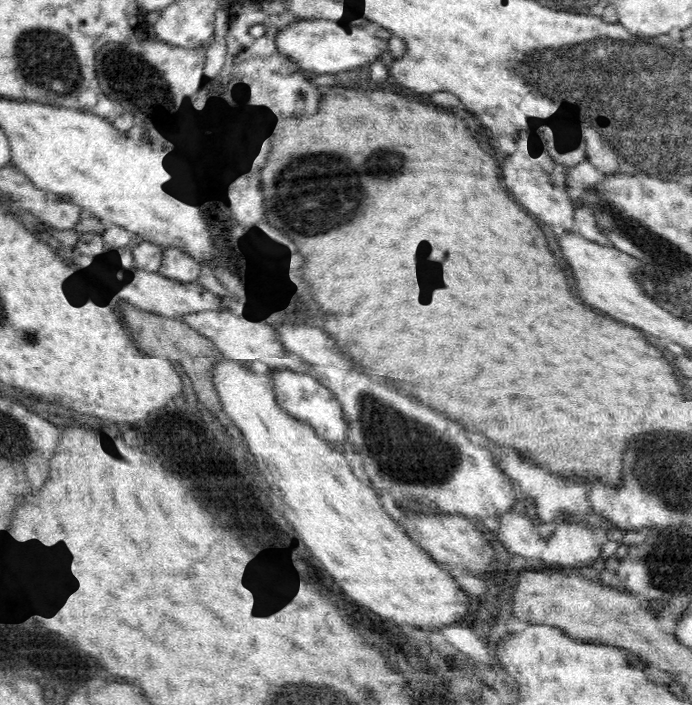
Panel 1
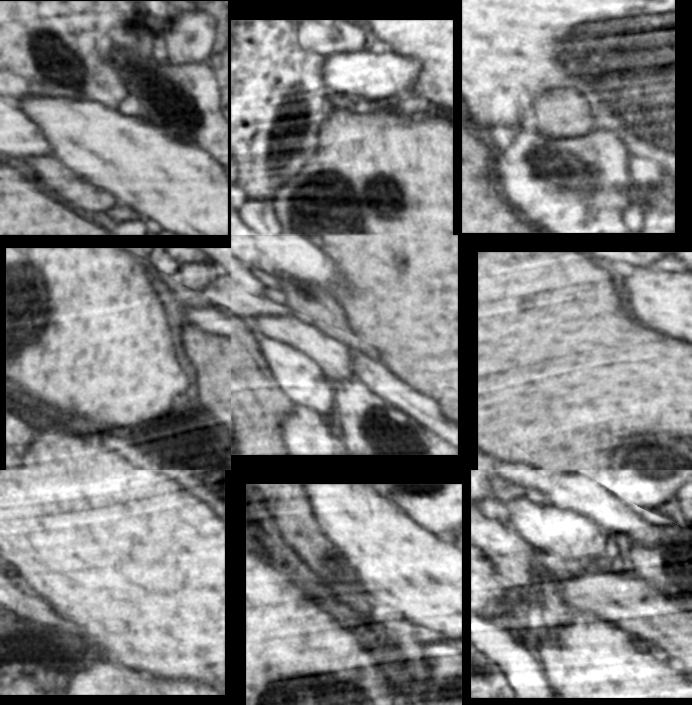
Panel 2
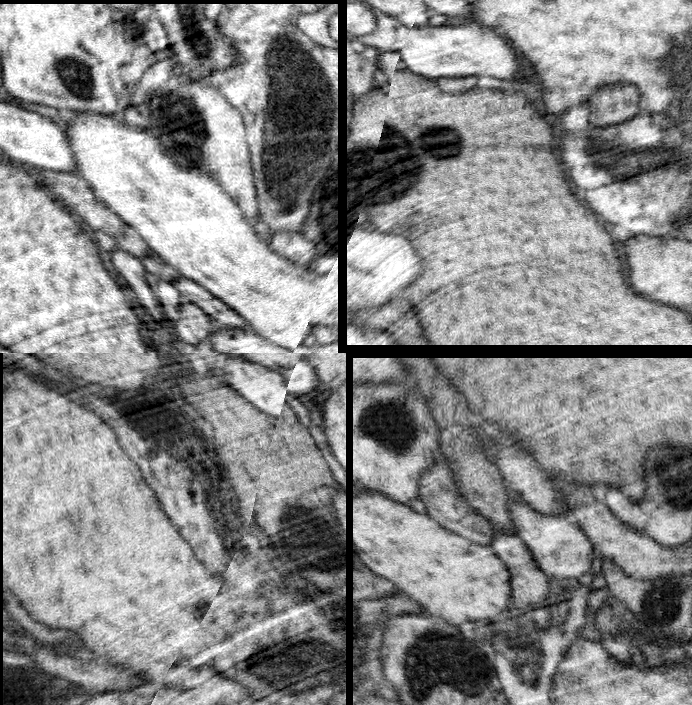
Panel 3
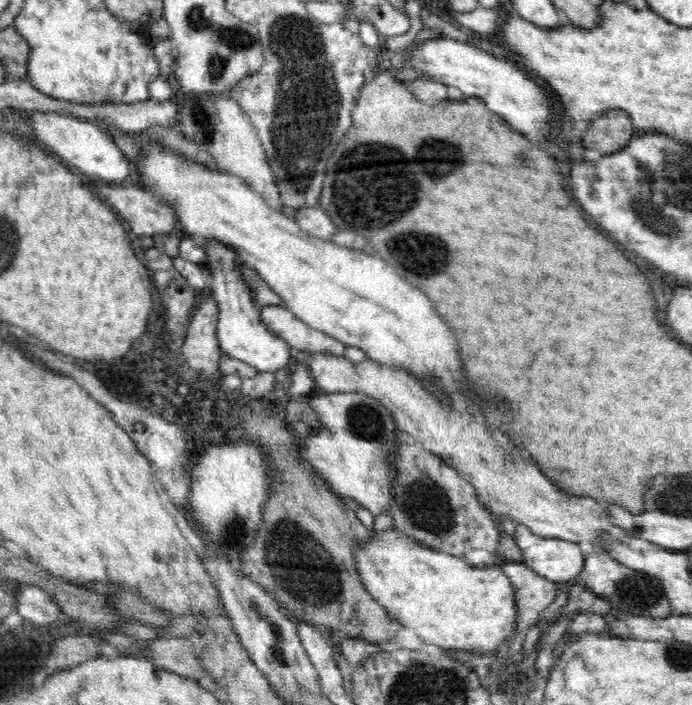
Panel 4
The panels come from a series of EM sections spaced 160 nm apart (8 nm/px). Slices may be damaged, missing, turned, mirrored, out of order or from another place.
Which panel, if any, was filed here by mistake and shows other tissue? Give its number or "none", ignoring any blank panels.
none

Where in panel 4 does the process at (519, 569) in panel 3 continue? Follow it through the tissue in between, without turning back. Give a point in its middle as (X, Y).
(534, 593)

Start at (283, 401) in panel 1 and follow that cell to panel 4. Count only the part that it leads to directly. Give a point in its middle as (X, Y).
(244, 337)

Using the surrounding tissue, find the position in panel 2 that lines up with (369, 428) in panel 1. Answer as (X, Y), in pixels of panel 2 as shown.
(369, 424)

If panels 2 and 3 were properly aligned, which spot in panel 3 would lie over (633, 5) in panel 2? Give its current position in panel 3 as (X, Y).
(677, 7)

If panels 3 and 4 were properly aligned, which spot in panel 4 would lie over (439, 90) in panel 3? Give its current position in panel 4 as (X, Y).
(418, 100)

